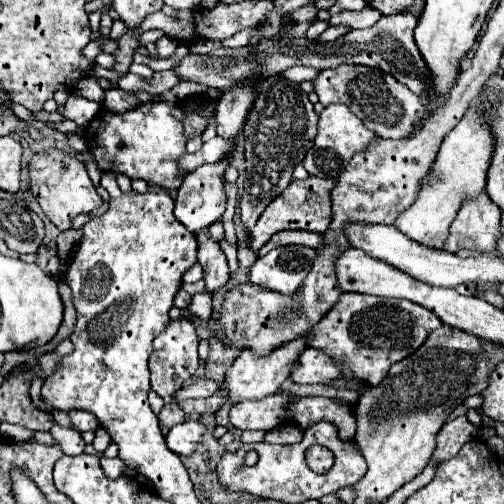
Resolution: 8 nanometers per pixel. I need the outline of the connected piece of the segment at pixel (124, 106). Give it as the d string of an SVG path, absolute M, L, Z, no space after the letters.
M111 88L111 90L105 92L103 108L105 108L107 112L111 112L111 114L123 114L123 112L135 108L137 104L139 104L139 102L137 102L135 96L125 94L125 92L119 90L119 88Z

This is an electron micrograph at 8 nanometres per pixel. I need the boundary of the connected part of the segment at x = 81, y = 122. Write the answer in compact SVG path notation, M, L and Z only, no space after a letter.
M69 94L69 100L63 106L59 106L59 112L67 120L77 122L77 126L87 126L97 116L99 108L101 108L101 104L97 104L97 102L85 100L79 94Z

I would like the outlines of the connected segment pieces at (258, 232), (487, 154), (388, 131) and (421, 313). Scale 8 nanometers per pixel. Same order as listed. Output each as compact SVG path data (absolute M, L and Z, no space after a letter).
M313 178L307 180L293 180L259 216L257 224L251 228L251 244L249 248L257 254L261 246L277 232L293 228L293 230L311 230L317 234L325 234L331 224L331 188L335 186L335 180L331 178Z
M475 98L463 120L445 136L439 148L439 156L433 164L433 172L429 180L421 186L419 198L411 208L403 212L403 216L399 216L399 220L395 220L395 228L399 228L399 232L403 232L405 236L419 244L425 244L427 248L435 250L445 248L449 226L459 212L459 206L467 196L475 196L485 188L487 166L493 152L493 138L487 124L481 120L479 114L481 104L483 102Z
M343 64L339 68L323 70L315 80L315 92L323 106L341 102L345 104L369 130L381 138L405 138L421 128L421 120L427 114L425 104L419 96L399 84L391 74L369 66Z
M343 292L339 302L313 328L309 346L327 352L337 364L349 368L365 384L377 386L383 376L387 376L391 364L415 352L441 324L443 322L431 310L411 300Z

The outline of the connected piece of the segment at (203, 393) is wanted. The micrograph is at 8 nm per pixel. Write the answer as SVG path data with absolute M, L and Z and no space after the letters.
M205 378L205 380L197 380L195 384L191 384L187 388L181 388L174 399L176 403L180 403L188 398L207 398L207 396L213 396L217 390L219 390L219 382Z

